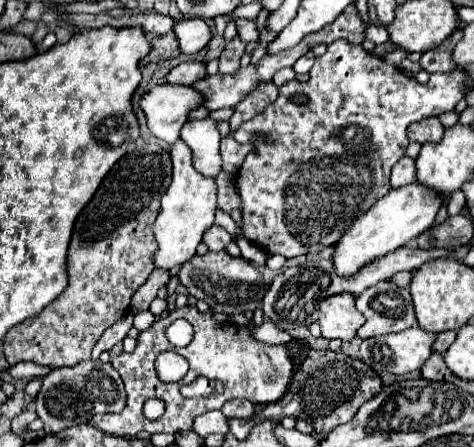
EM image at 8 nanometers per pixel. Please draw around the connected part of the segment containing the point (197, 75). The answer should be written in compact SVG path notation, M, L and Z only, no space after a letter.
M182 62L176 68L172 68L166 76L168 84L182 84L182 86L190 86L196 80L206 76L206 66L202 62Z

